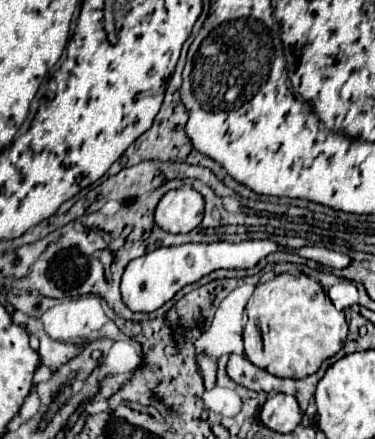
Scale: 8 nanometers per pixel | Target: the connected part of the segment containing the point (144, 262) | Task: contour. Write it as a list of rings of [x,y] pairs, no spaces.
[[[219,241],[219,243],[185,243],[185,245],[177,245],[177,247],[161,247],[155,249],[151,253],[145,253],[137,259],[133,259],[121,279],[121,295],[123,295],[123,303],[131,309],[131,311],[139,311],[139,313],[149,313],[159,309],[161,305],[165,305],[177,291],[181,291],[185,285],[199,281],[203,275],[215,271],[215,269],[251,269],[255,267],[261,259],[265,259],[271,253],[277,251],[289,251],[295,253],[299,257],[317,261],[321,265],[327,267],[335,267],[335,269],[343,269],[351,265],[351,257],[325,249],[325,247],[299,247],[299,249],[291,249],[291,247],[283,247],[275,241],[241,241],[241,243],[227,243],[227,241]]]

